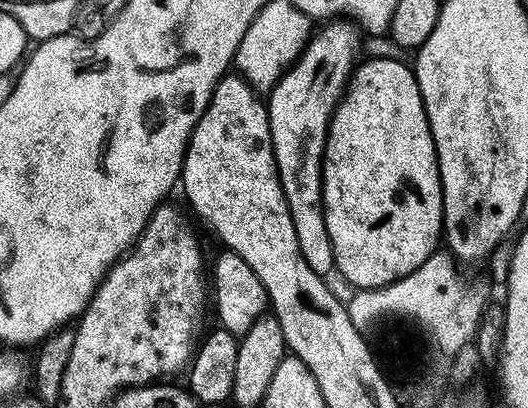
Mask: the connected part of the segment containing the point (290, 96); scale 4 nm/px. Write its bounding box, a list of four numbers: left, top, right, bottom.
[267,21,363,277]

